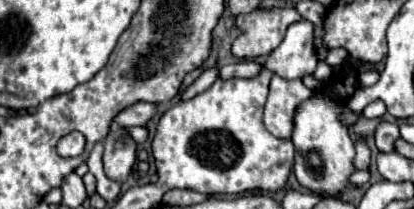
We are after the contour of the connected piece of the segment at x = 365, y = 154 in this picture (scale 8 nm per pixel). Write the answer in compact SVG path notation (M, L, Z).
M355 141L355 149L357 149L357 155L353 159L353 165L357 171L369 171L369 163L371 163L371 151L367 147L365 141Z

